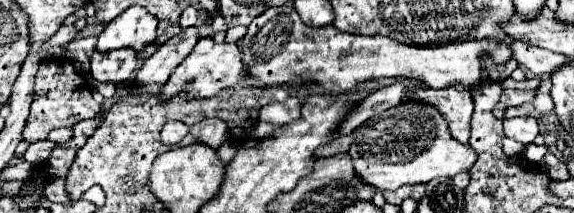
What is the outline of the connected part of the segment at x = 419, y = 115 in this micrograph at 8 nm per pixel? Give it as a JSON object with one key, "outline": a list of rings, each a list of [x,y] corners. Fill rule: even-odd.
{"outline":[[[402,103],[374,119],[368,119],[352,133],[348,155],[354,159],[358,179],[362,177],[364,183],[370,183],[378,191],[394,191],[402,185],[428,183],[434,177],[454,177],[476,163],[476,151],[450,137],[442,115],[436,107],[426,103]]]}

